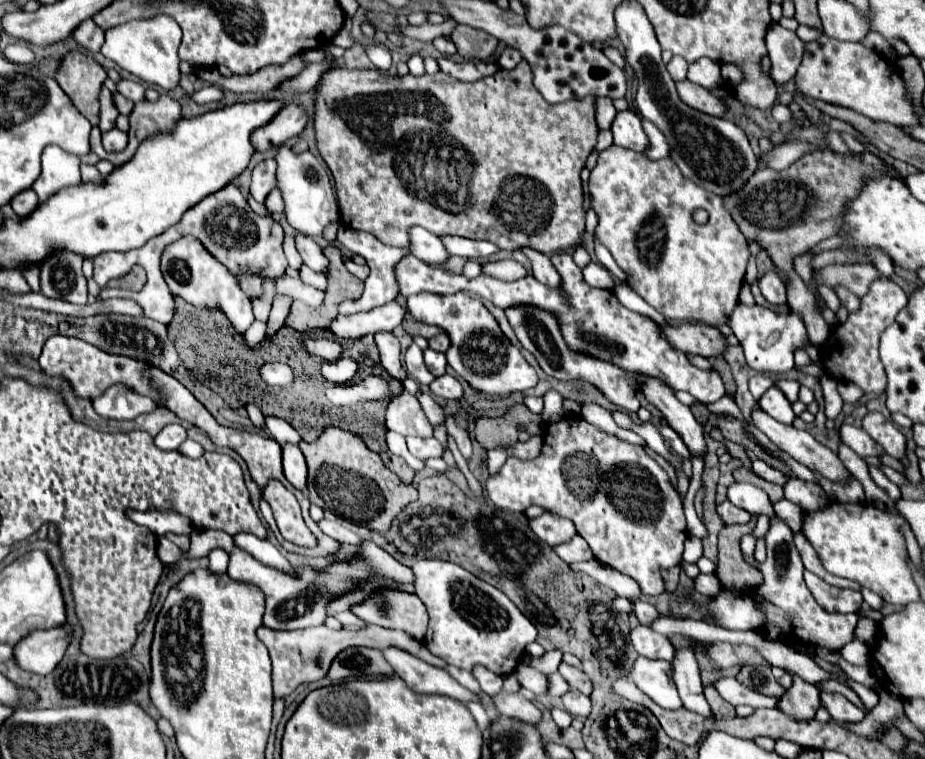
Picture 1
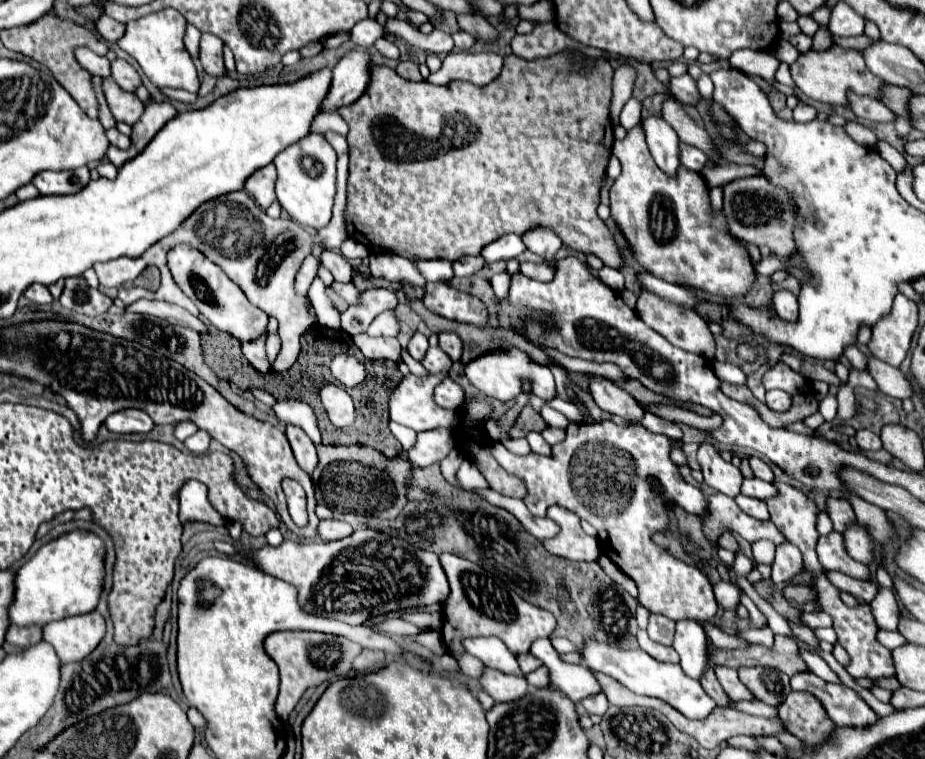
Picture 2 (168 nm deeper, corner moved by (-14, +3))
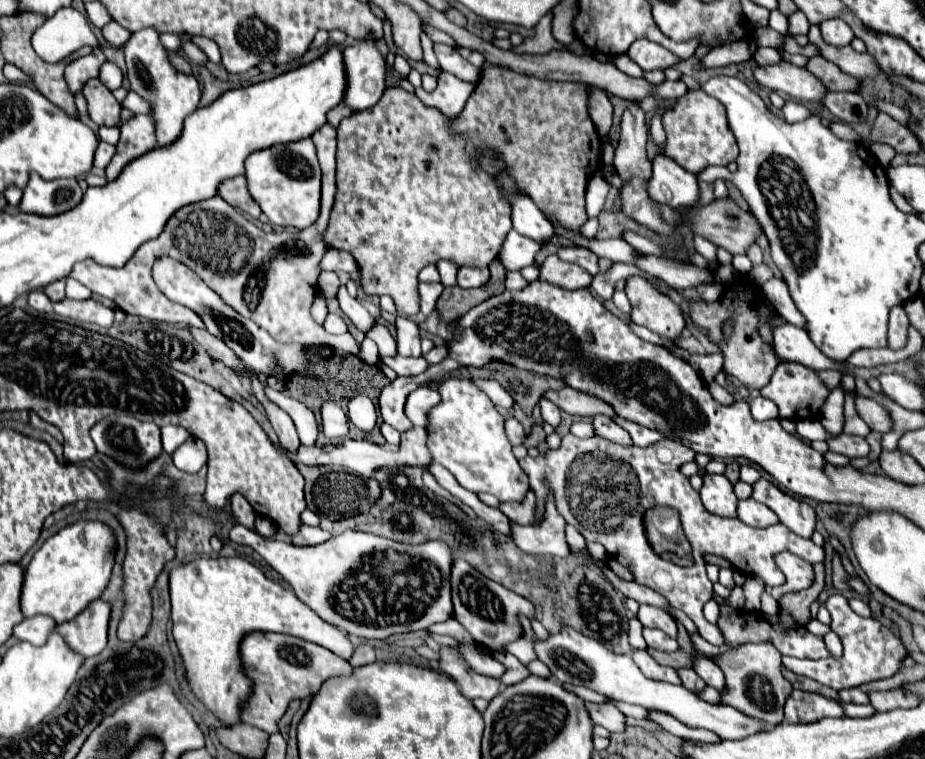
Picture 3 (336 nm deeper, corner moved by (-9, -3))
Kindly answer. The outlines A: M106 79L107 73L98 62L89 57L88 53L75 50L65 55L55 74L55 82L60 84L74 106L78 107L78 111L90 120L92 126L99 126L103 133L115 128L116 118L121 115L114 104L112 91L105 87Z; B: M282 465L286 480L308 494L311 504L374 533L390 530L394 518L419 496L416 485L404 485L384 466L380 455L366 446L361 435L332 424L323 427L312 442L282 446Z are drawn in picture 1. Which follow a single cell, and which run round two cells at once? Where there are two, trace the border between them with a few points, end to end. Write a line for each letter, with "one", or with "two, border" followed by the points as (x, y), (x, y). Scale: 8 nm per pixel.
A: two, border (104, 87), (98, 96), (99, 125)
B: two, border (298, 444), (298, 449), (303, 455), (307, 467), (307, 493)

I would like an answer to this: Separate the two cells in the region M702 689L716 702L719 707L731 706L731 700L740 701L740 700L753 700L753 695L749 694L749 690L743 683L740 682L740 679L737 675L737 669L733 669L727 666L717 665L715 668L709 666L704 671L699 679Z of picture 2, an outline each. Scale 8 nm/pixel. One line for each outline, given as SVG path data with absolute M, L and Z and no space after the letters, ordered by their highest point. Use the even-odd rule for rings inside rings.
M717 665L714 668L716 677L720 685L724 688L724 692L728 695L730 700L753 700L753 695L749 694L749 690L737 675L737 669L727 666Z
M709 666L699 679L702 689L716 702L719 707L731 706L731 700L718 682L714 668Z

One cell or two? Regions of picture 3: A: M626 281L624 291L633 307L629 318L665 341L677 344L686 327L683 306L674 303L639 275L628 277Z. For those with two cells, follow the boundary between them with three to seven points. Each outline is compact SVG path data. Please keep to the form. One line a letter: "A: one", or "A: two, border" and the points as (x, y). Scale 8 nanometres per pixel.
A: one

